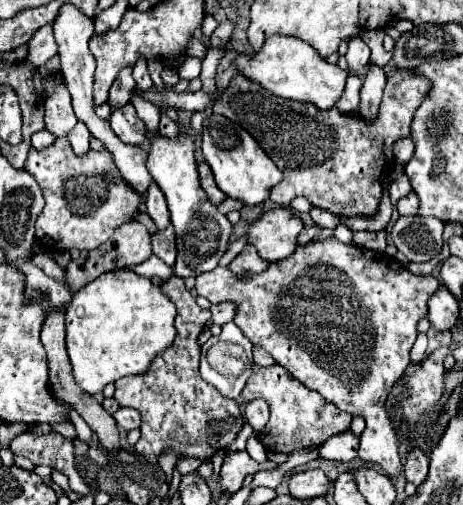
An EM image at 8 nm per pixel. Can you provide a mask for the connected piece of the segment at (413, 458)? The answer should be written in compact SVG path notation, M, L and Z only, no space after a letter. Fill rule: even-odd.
M412 449L412 451L408 453L406 467L404 467L406 481L408 481L408 483L414 483L416 487L422 485L424 479L428 477L428 465L430 465L428 455L426 455L422 449Z

